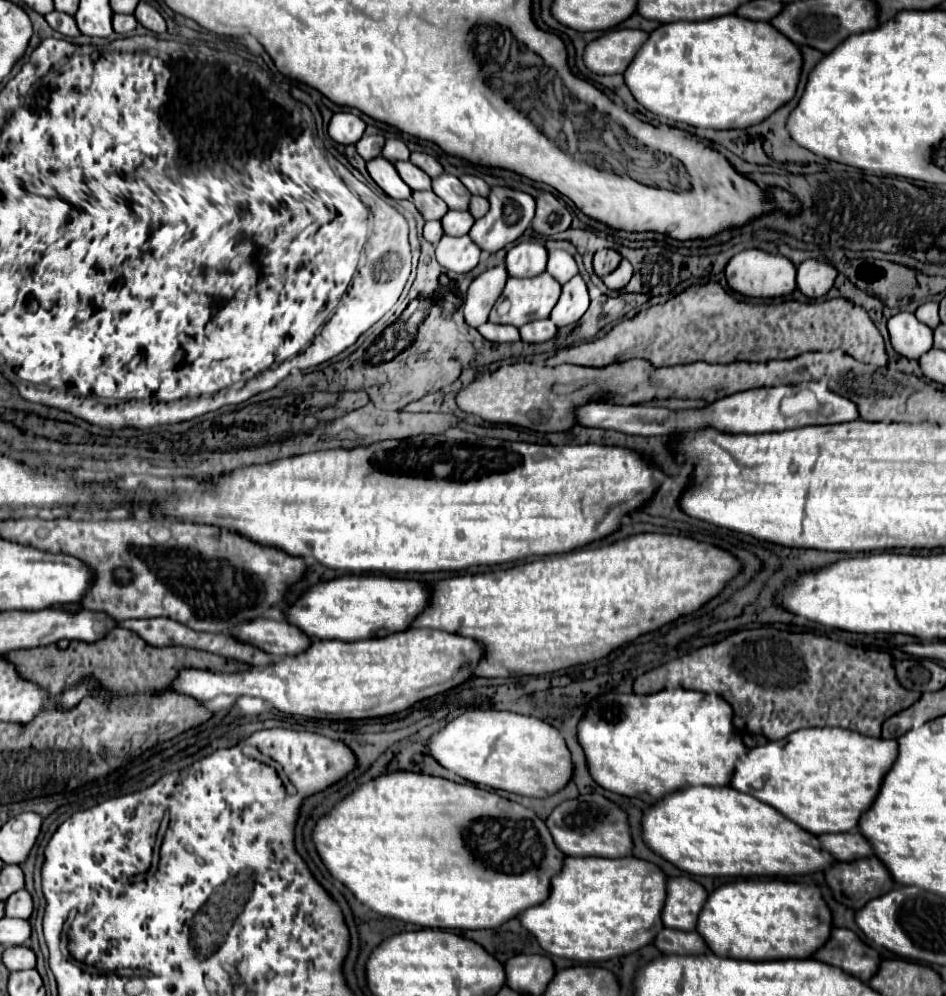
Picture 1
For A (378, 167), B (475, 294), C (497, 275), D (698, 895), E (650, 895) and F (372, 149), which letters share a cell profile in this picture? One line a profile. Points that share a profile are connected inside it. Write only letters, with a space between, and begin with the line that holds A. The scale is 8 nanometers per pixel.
A
B C
D
E
F

